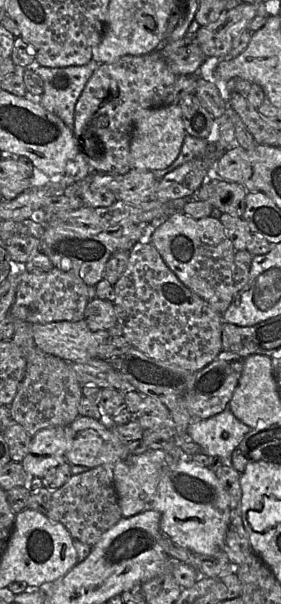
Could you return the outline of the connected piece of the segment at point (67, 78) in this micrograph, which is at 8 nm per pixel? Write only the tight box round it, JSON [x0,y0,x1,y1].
[32,59,99,131]

